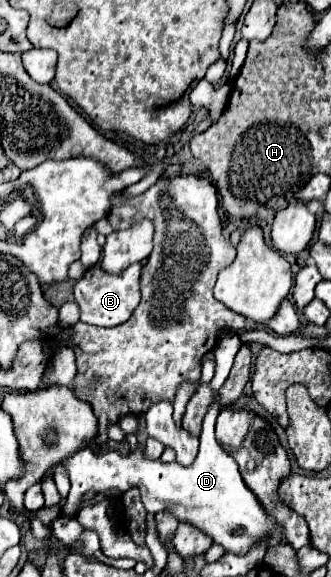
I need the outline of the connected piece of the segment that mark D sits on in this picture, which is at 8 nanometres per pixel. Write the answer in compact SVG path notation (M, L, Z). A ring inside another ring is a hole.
M212 405L212 409L204 417L204 427L200 435L200 451L198 457L190 467L182 467L178 463L160 463L144 459L144 445L140 443L136 451L130 455L120 455L118 451L108 453L96 453L90 447L82 447L76 453L62 459L62 467L66 469L72 489L66 497L64 515L76 517L76 511L82 503L82 497L88 491L126 491L130 487L140 487L142 503L150 515L156 515L158 511L172 513L180 523L190 523L198 529L202 529L206 535L212 537L214 543L222 545L228 553L246 555L254 545L262 543L268 547L284 545L284 527L278 525L278 521L260 505L258 497L250 491L250 487L240 477L238 465L232 459L228 451L220 447L220 443L214 437L214 425L216 417L220 413L218 405Z

